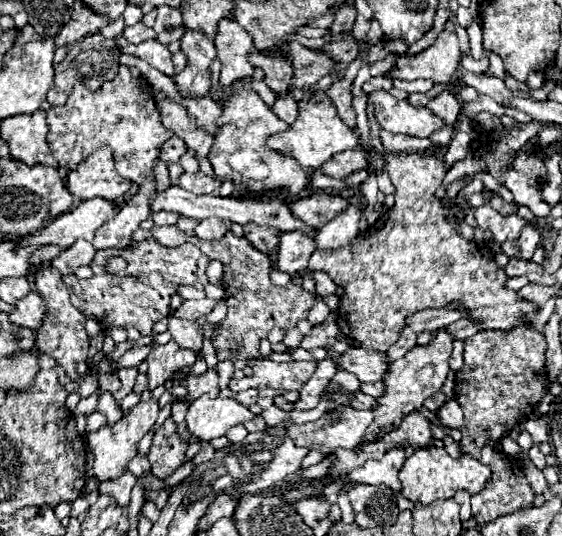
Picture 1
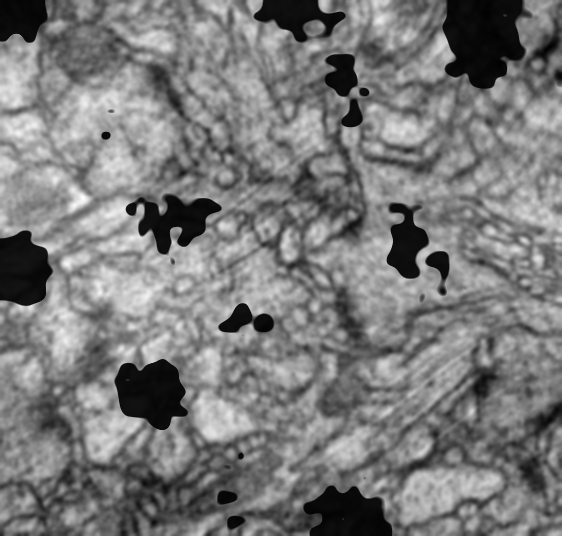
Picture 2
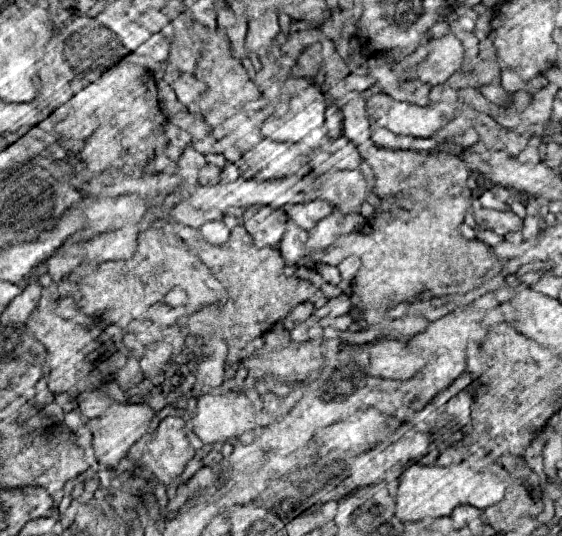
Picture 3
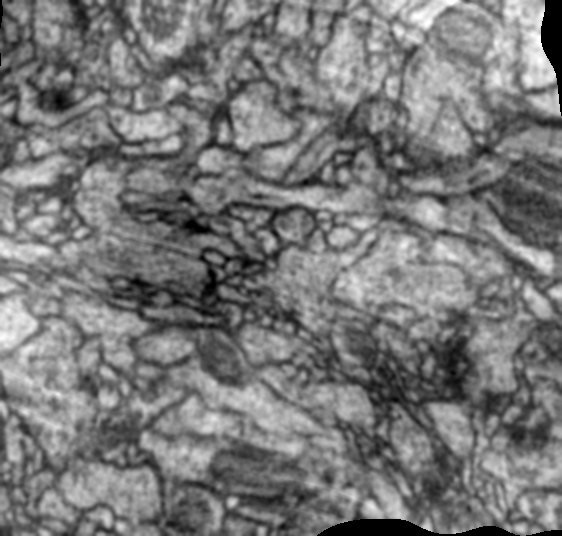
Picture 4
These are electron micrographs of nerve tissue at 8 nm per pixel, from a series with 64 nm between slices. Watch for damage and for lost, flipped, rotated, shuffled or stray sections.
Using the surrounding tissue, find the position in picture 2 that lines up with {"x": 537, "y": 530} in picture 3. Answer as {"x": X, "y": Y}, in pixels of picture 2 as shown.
{"x": 539, "y": 520}

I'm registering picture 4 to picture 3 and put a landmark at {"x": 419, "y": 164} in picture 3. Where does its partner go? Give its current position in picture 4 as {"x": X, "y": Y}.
{"x": 133, "y": 169}

